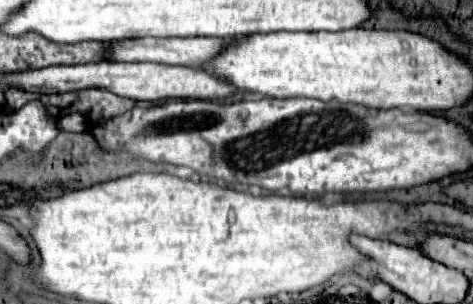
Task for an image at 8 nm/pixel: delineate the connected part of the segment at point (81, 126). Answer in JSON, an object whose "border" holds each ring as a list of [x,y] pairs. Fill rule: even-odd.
{"border":[[[79,113],[68,114],[59,119],[59,130],[61,132],[83,132],[87,128],[85,118]]]}

